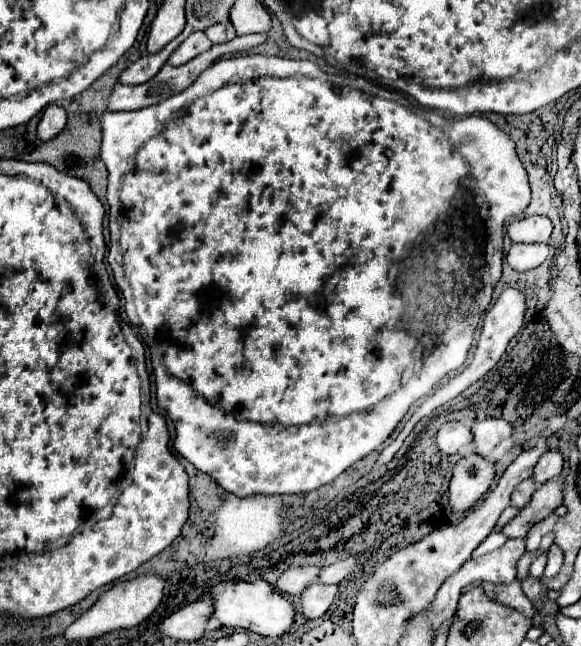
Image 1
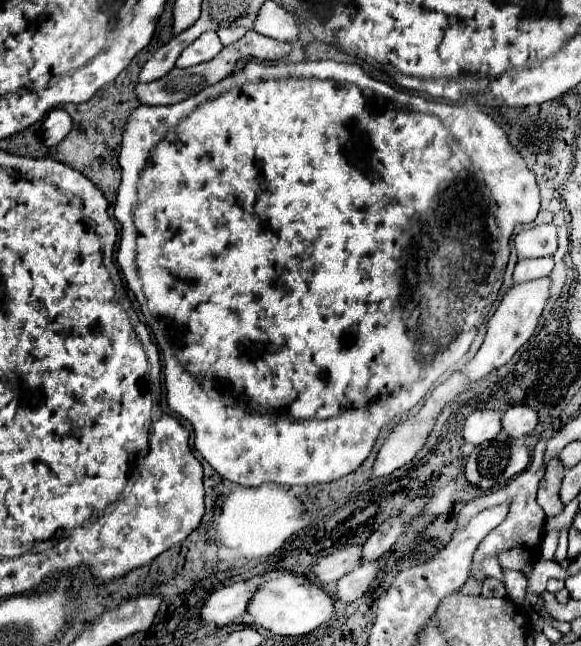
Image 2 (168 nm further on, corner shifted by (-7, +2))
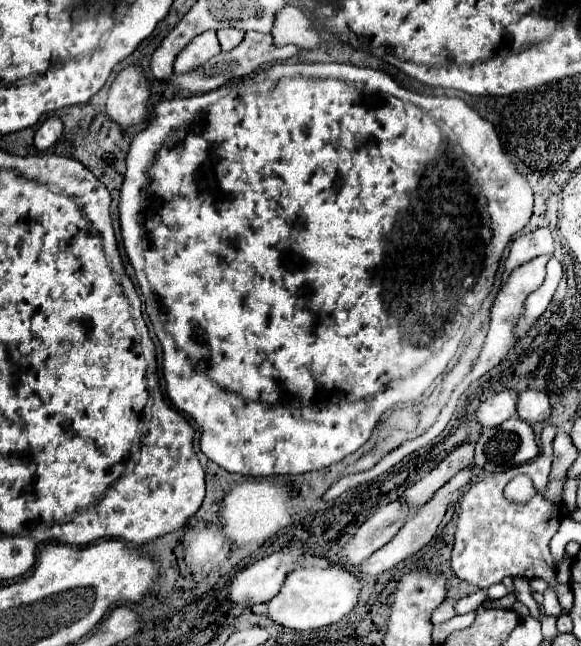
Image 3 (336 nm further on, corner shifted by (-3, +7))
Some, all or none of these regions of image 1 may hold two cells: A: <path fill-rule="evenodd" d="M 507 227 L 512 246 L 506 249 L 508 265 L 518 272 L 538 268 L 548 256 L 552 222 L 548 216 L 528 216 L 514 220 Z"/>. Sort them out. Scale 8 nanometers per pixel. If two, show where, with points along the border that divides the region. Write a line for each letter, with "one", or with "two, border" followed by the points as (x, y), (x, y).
A: two, border (513, 243), (521, 241), (546, 243)

